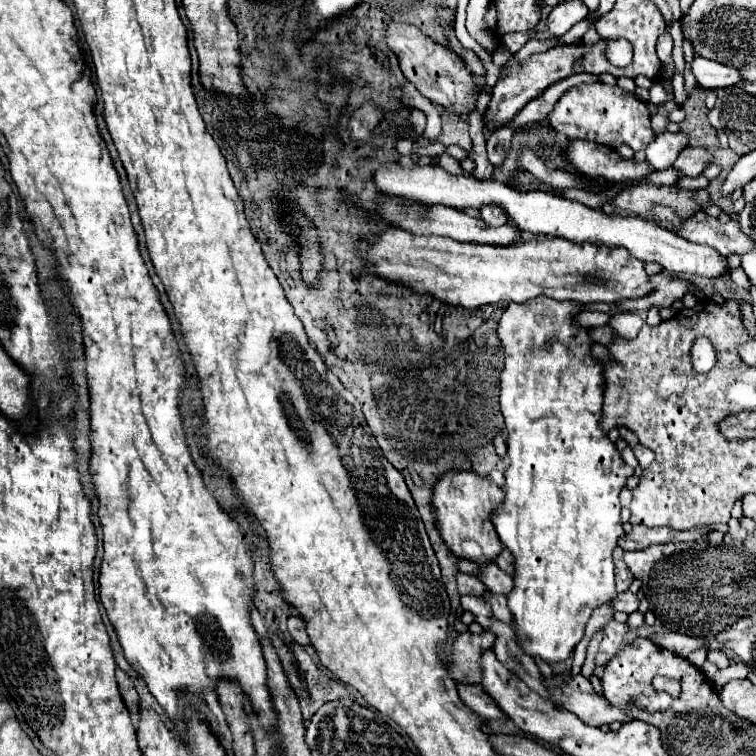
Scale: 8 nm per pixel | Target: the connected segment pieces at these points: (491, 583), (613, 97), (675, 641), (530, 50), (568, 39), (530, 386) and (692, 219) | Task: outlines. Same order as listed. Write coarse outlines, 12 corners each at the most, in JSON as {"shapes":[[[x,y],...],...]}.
{"shapes":[[[493,562],[481,564],[477,578],[489,590],[507,594],[511,576]],[[619,86],[569,88],[549,122],[567,138],[639,152],[649,106]],[[651,634],[649,640],[679,656],[703,646],[703,638],[685,634]],[[529,40],[515,53],[523,61],[537,52],[549,50],[551,40]],[[589,18],[581,20],[561,38],[563,44],[581,42],[591,26]],[[511,302],[493,510],[519,648],[615,598],[603,368],[573,302]],[[651,206],[651,216],[721,256],[755,246],[735,218],[719,224],[697,210],[681,218],[673,208]]]}

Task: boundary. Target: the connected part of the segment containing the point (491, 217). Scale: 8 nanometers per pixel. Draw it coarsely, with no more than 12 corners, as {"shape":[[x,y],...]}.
{"shape":[[485,206],[481,218],[487,226],[507,224],[503,210],[495,210],[495,206]]}

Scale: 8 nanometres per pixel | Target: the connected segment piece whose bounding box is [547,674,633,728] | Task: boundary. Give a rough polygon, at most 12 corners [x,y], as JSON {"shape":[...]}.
{"shape":[[581,674],[547,680],[553,702],[601,728],[633,720]]}

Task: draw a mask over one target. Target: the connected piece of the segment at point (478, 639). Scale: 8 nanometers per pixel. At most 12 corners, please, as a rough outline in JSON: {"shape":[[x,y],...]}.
{"shape":[[461,632],[451,644],[447,672],[457,682],[479,684],[481,650],[491,632]]}

